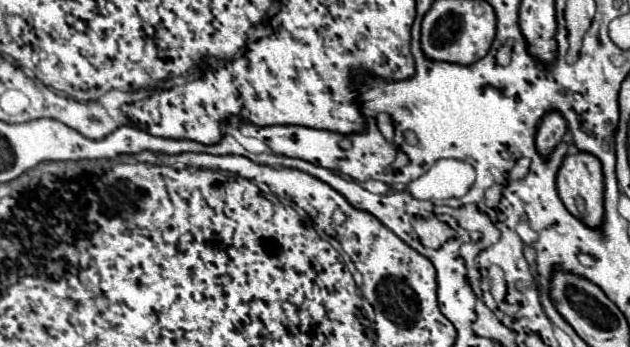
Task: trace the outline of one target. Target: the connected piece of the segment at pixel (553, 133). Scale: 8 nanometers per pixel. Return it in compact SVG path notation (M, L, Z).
M550 110L540 126L538 126L538 134L536 134L536 148L540 154L550 154L554 150L554 146L562 140L566 132L566 120L558 110Z

